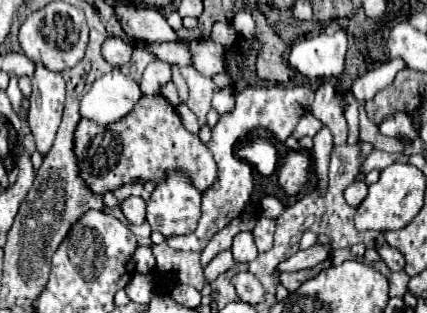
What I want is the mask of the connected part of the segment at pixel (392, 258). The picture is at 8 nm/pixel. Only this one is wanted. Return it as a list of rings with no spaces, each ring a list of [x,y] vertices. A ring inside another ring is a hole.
[[[380,245],[376,251],[378,251],[378,255],[382,257],[382,261],[384,261],[392,271],[404,269],[404,257],[402,257],[402,253],[400,253],[398,249],[394,249],[394,247],[390,247],[390,245]]]

